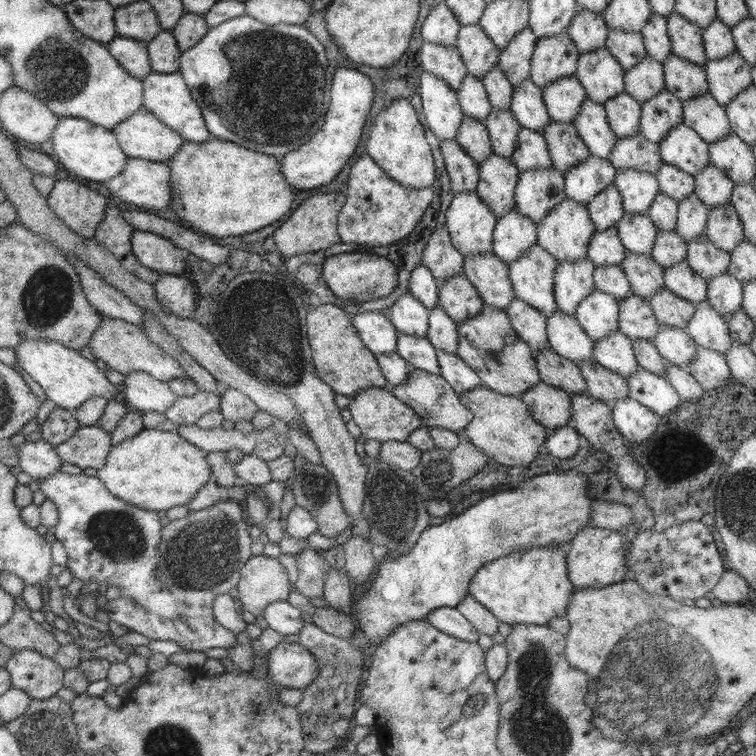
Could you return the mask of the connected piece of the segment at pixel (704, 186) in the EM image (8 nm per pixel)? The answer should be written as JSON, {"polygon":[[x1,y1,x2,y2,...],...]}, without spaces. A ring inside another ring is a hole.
{"polygon":[[712,162,693,177,696,184,696,196,709,208,731,201,732,191,735,187,734,181,728,177,724,170,716,167]]}

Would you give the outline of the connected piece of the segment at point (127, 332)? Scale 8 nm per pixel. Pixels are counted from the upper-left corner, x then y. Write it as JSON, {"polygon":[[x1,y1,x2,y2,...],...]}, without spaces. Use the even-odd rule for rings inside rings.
{"polygon":[[103,316,100,327,94,331,94,335,88,341,88,348,94,352,96,358,103,360,108,368,122,373,124,377,132,372,146,372,164,383,176,378,187,378,178,362,152,342,134,323]]}

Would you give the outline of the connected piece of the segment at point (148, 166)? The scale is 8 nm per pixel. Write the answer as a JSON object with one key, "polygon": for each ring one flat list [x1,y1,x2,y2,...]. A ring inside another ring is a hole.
{"polygon":[[130,158,120,175,105,182,118,198,146,209,170,208,172,170,167,163]]}

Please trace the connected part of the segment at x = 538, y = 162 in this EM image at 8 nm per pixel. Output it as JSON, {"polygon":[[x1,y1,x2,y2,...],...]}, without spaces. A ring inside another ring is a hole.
{"polygon":[[522,126,518,133,518,143,514,147,512,157,513,163,520,172,554,167,543,133]]}

